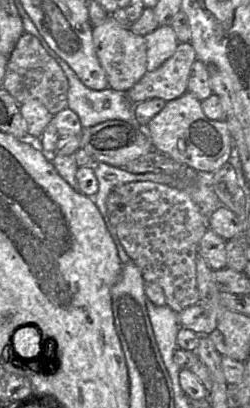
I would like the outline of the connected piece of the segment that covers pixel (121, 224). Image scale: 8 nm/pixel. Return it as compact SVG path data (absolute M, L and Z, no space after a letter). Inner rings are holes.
M151 181L117 186L107 197L107 213L117 236L131 261L140 269L144 282L155 283L163 290L168 305L179 314L199 302L196 281L198 246L208 227L208 220L184 191Z

